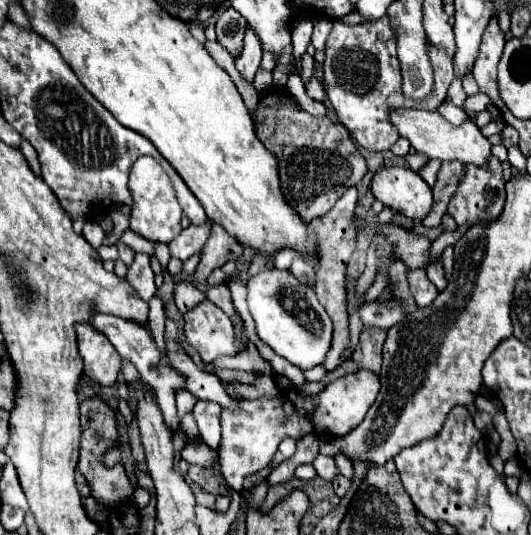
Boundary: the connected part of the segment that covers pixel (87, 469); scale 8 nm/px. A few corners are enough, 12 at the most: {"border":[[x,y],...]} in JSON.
{"border":[[81,403],[81,451],[77,469],[93,499],[113,507],[135,485],[123,463],[103,467],[101,457],[119,445],[109,403]]}

